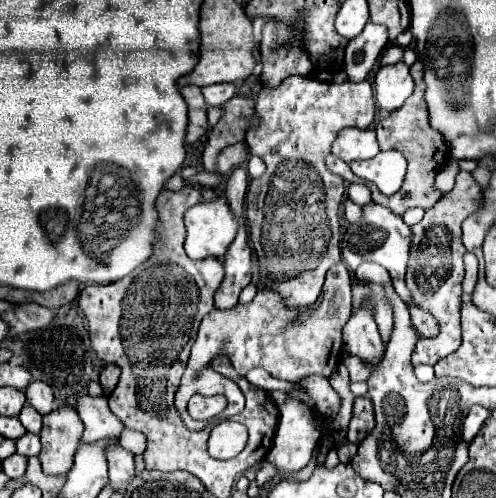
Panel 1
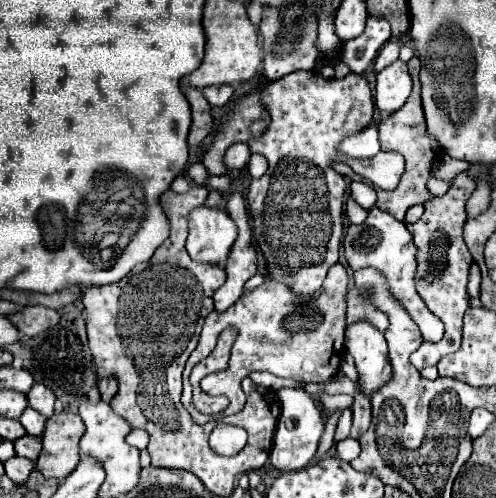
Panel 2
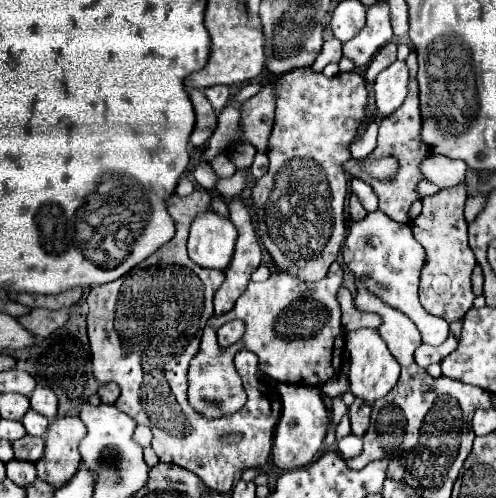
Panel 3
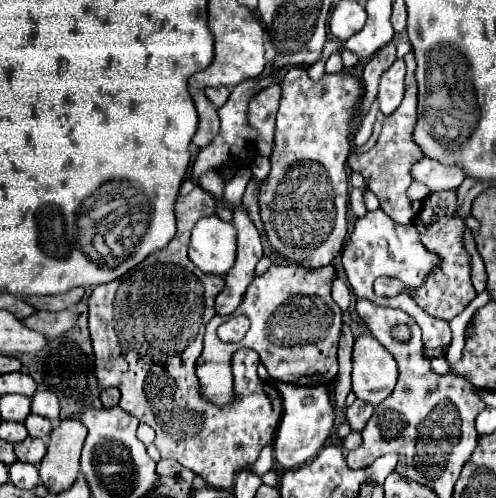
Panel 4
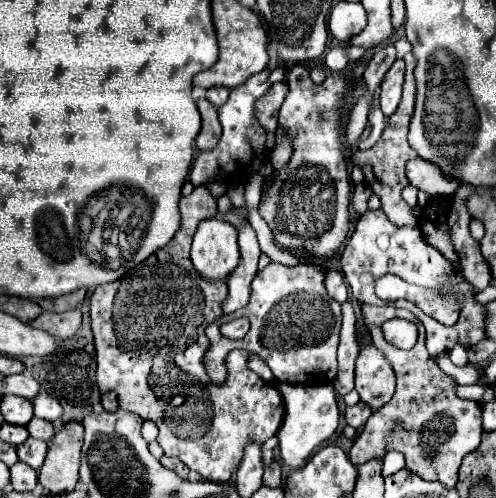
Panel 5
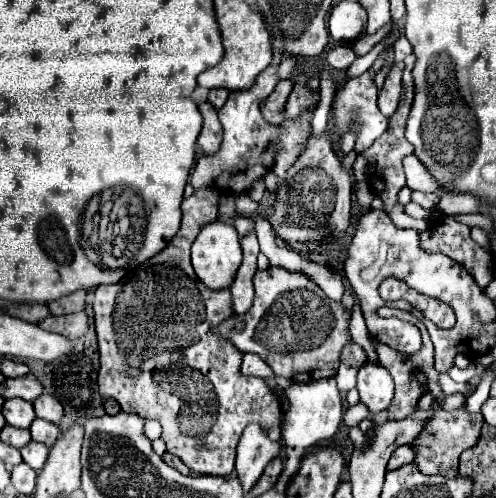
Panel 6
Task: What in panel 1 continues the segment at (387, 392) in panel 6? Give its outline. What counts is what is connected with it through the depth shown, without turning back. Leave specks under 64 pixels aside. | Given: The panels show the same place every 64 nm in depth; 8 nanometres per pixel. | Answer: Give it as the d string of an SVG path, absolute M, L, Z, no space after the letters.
M366 296L360 302L360 306L350 314L342 336L344 336L344 346L350 354L360 356L364 362L372 364L372 368L378 364L378 360L384 354L384 346L376 328L374 304L370 296Z

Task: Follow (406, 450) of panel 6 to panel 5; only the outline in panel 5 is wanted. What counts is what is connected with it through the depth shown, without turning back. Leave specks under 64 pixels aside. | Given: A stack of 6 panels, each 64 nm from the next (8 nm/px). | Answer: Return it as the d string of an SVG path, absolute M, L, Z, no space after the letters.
M388 452L384 458L382 458L382 476L390 476L398 470L404 468L404 454L400 452Z

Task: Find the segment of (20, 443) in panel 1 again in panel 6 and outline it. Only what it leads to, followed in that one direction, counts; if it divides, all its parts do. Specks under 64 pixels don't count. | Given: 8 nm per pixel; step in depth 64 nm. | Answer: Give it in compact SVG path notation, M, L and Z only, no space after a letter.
M30 440L30 442L20 450L20 454L22 454L22 460L24 460L30 468L34 468L34 470L38 472L38 470L46 464L48 448L46 448L44 444L40 444L40 442Z

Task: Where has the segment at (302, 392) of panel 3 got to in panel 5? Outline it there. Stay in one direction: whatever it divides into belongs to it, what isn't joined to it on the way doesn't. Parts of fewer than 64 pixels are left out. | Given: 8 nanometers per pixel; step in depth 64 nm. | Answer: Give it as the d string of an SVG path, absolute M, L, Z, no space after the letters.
M278 384L278 390L284 400L284 420L278 430L278 448L280 448L280 460L288 468L300 468L306 464L306 460L312 456L312 452L328 440L336 428L338 428L338 404L332 384L320 384L320 386L302 386L302 384Z

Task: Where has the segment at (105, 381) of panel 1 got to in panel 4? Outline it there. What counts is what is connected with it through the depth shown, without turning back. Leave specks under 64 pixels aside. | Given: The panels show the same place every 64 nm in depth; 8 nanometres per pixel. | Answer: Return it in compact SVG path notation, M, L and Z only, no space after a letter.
M104 388L100 392L100 400L104 406L116 406L120 400L120 390L118 388Z

